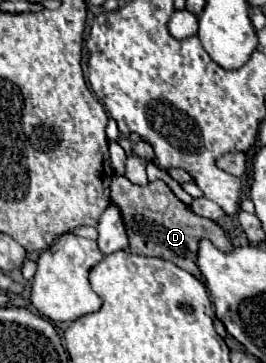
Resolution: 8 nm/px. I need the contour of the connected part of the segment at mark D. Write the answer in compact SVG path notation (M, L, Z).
M114 175L110 189L112 189L112 203L120 209L132 253L172 261L174 265L182 267L184 271L192 273L196 279L204 283L200 269L196 267L200 239L212 241L220 251L232 251L234 247L228 235L224 233L224 229L216 221L210 221L192 213L192 209L186 207L164 181L154 181L154 183L148 183L146 187L140 187L140 185L128 183L124 175Z

